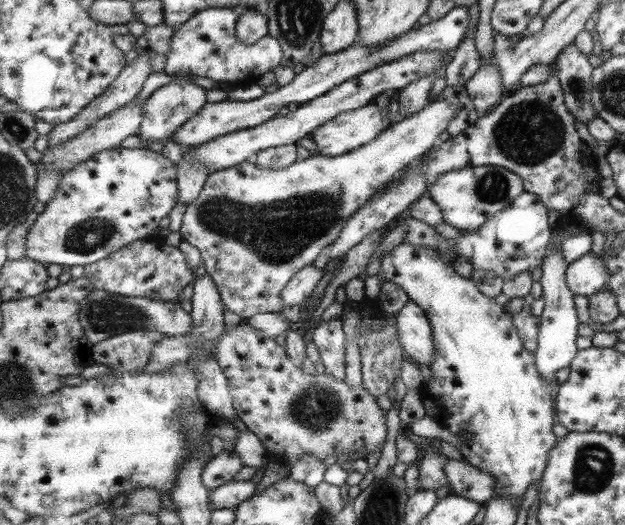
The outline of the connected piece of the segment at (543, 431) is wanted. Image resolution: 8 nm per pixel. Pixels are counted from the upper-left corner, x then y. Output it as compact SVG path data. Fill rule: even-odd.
M403 243L383 255L379 274L366 280L369 300L376 300L381 294L381 280L403 289L413 302L425 310L434 328L437 355L430 368L431 381L421 389L427 416L439 420L460 438L463 460L498 480L497 495L513 497L520 504L531 482L540 482L549 460L549 451L557 442L557 436L553 434L553 426L557 425L556 388L540 376L535 352L527 350L523 344L512 315L507 314L504 305L497 304L493 297L481 292L472 279L457 274L453 263L436 249ZM463 428L468 430L466 436L461 434Z

